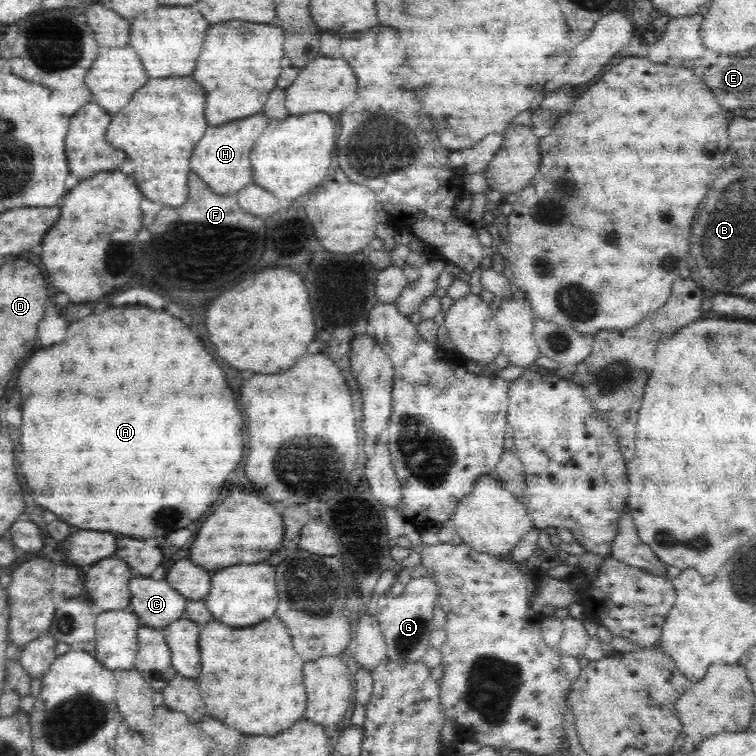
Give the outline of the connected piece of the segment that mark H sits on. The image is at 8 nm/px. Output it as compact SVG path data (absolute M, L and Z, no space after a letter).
M258 113L241 119L230 121L222 126L208 128L204 138L198 142L190 166L192 172L196 172L216 194L228 195L228 192L238 192L246 184L252 182L252 170L250 170L250 150L268 126L268 117L265 114Z

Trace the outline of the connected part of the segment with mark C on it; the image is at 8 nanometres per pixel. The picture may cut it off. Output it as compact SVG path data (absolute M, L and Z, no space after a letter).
M132 578L129 592L129 609L136 613L140 624L153 628L164 628L183 618L189 602L164 580Z

